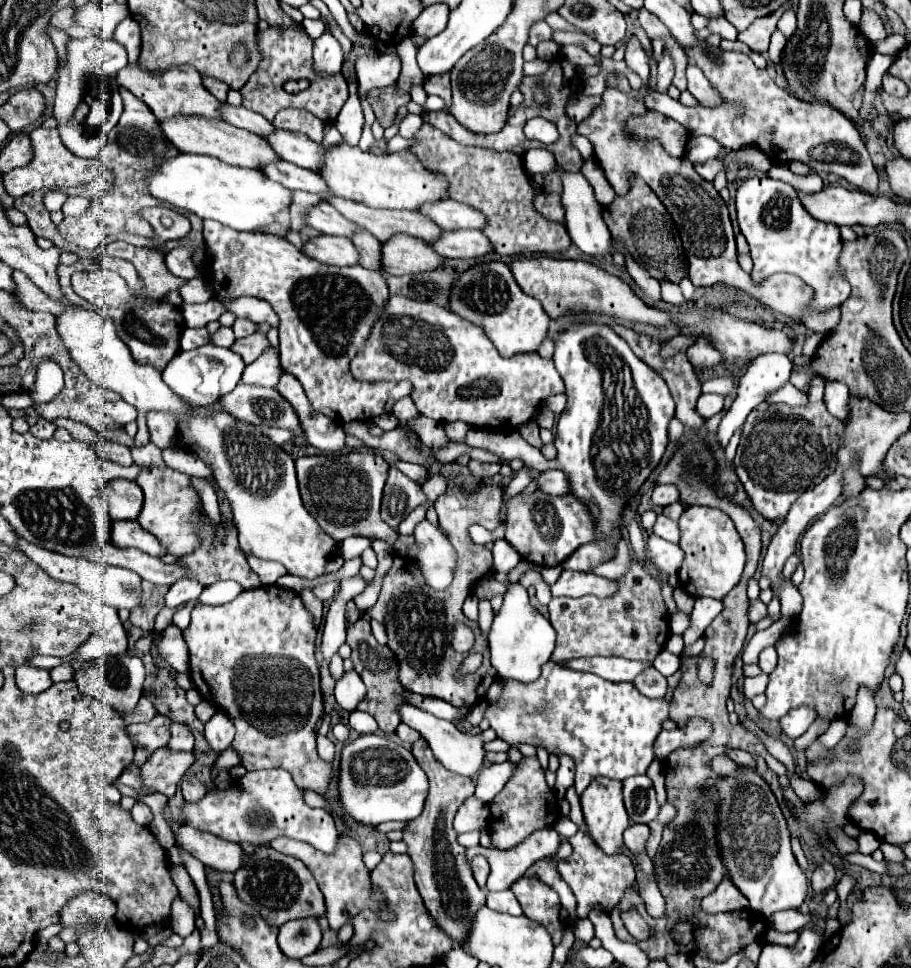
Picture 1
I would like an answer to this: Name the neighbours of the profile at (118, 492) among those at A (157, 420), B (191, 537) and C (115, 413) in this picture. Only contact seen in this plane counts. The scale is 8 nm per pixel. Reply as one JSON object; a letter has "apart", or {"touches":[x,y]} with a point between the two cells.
{"A":"apart","B":{"touches":[143,497]},"C":"apart"}

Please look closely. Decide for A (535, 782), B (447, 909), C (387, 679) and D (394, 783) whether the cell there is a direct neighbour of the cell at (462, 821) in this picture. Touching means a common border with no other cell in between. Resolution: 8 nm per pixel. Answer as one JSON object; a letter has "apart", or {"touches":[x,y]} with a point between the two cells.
{"A":{"touches":[489,814]},"B":{"touches":[456,813]},"C":"apart","D":"apart"}

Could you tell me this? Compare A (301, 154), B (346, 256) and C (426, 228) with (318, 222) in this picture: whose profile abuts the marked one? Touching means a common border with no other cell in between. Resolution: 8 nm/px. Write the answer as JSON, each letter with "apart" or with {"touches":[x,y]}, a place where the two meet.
{"A":"apart","B":{"touches":[337,235]},"C":{"touches":[344,216]}}

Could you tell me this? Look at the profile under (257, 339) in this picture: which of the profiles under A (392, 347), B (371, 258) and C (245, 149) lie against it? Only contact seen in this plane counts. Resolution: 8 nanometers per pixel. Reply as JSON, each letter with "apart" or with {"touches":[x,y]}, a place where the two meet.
{"A":"apart","B":"apart","C":"apart"}

